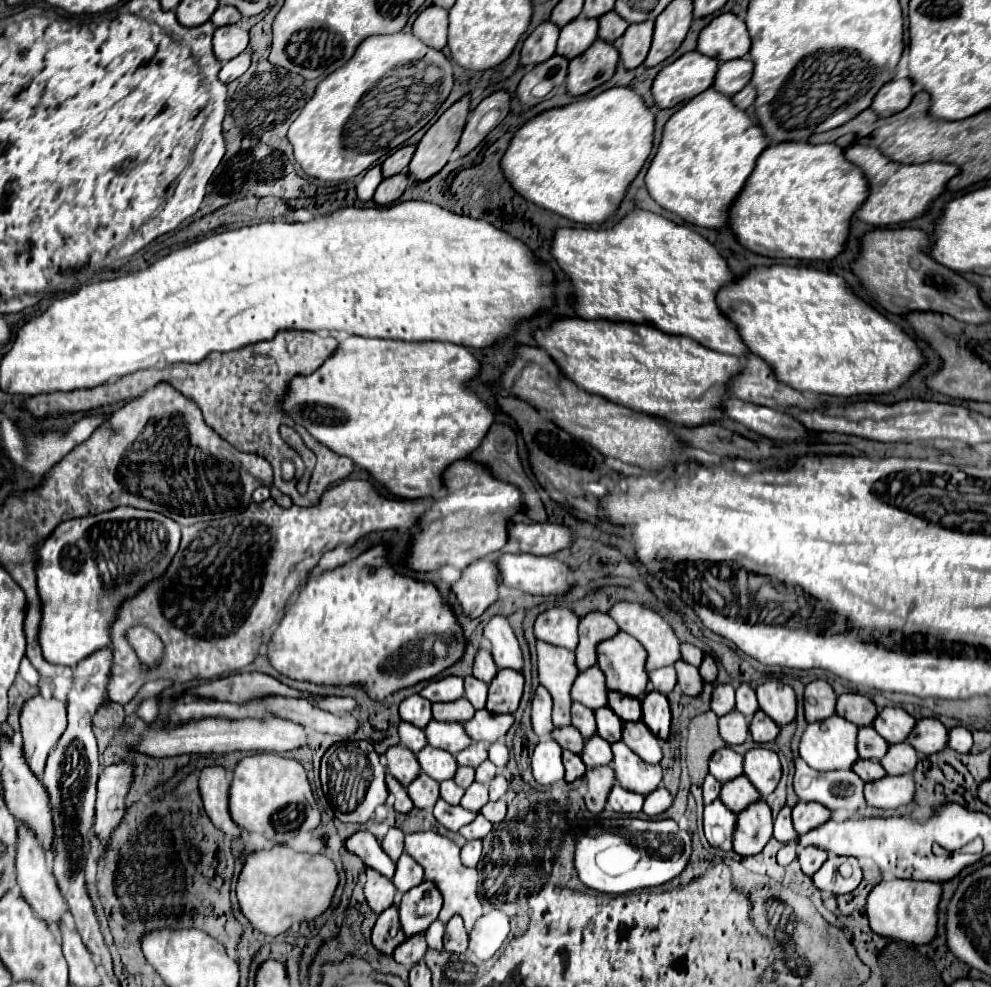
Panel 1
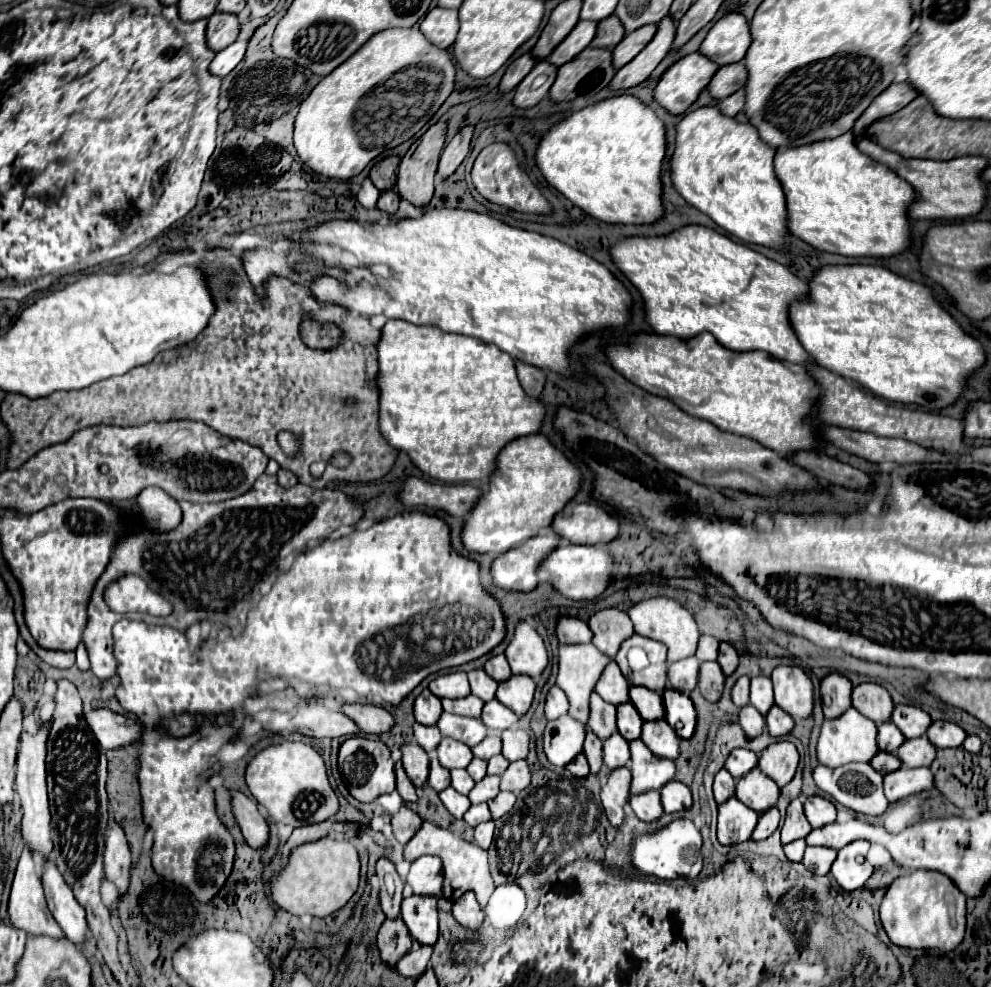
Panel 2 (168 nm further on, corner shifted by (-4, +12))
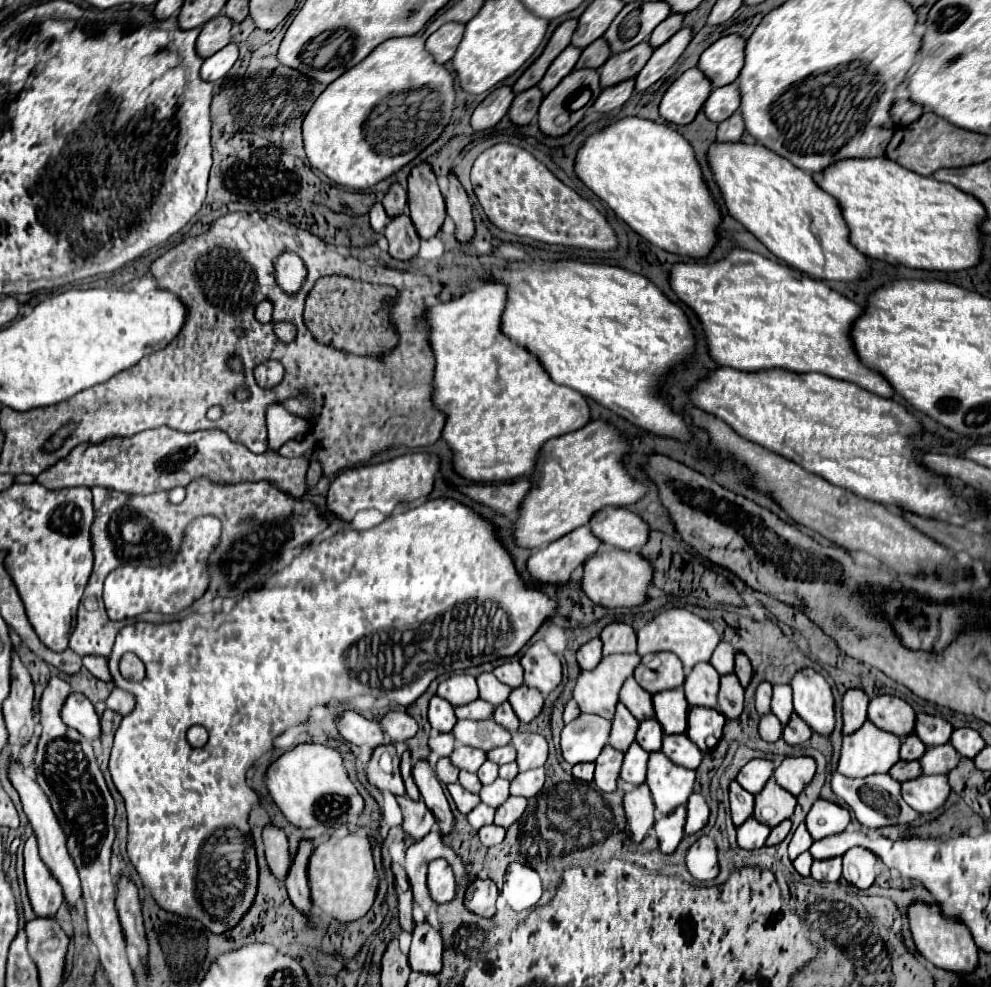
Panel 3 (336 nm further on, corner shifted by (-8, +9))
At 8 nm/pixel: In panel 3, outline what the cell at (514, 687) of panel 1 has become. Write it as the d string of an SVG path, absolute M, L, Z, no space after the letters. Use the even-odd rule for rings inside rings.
M517 687L511 691L509 695L509 703L513 707L513 711L517 713L517 717L521 719L521 723L529 723L533 721L541 709L543 709L543 695L531 687Z

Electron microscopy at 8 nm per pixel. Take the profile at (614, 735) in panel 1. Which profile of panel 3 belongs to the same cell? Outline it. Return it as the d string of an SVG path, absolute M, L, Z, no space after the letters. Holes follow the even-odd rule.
M647 719L639 725L639 731L637 731L637 743L653 753L653 751L661 751L661 739L663 739L663 727L659 725L657 719Z

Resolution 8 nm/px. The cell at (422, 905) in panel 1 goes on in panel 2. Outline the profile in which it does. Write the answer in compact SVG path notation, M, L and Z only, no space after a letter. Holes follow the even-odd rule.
M411 896L401 904L401 918L419 944L437 942L437 898Z

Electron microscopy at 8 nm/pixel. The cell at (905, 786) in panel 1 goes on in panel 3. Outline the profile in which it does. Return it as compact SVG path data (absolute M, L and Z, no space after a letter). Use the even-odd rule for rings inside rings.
M921 775L903 783L903 799L919 813L937 811L949 797L951 785L947 775Z

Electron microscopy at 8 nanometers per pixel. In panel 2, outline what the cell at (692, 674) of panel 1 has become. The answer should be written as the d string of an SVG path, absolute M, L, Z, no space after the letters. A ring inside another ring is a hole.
M701 662L697 690L703 694L705 700L717 702L723 690L723 682L725 682L725 676L717 662Z

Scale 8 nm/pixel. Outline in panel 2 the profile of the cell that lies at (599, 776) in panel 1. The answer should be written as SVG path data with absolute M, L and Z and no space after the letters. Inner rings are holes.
M621 766L609 772L609 778L601 788L603 810L613 826L619 826L623 822L623 804L629 800L629 782L631 772Z

